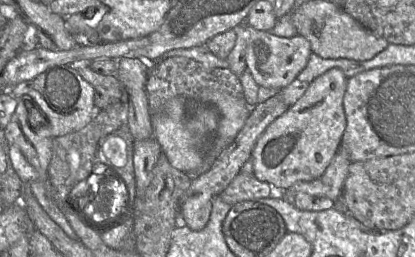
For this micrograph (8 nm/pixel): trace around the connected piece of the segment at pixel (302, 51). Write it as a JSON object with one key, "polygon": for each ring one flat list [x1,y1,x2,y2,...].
{"polygon":[[244,24,248,33,246,65,259,86,283,89,294,81,306,67,312,53,310,42,301,35,290,38,279,37,271,31,256,29]]}

